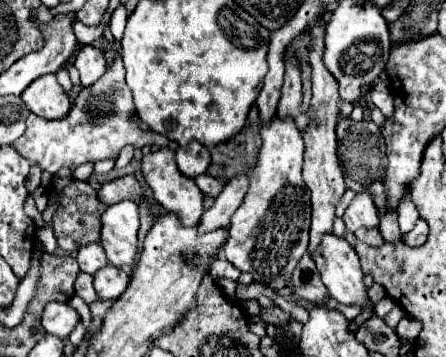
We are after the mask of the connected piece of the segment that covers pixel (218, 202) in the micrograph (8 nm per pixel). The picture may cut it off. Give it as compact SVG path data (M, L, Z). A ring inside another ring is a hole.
M241 176L241 180L233 180L233 184L227 184L223 192L215 198L213 206L205 210L197 228L199 234L229 228L229 218L241 206L247 188L249 188L249 176Z

